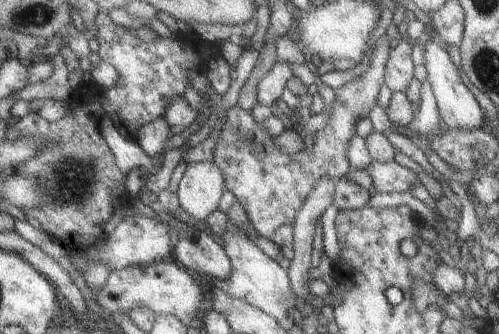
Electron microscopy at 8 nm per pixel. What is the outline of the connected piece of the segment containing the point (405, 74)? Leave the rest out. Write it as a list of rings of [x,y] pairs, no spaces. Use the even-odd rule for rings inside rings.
[[[401,39],[394,49],[388,50],[383,69],[383,84],[391,92],[405,91],[413,77],[410,41]]]

